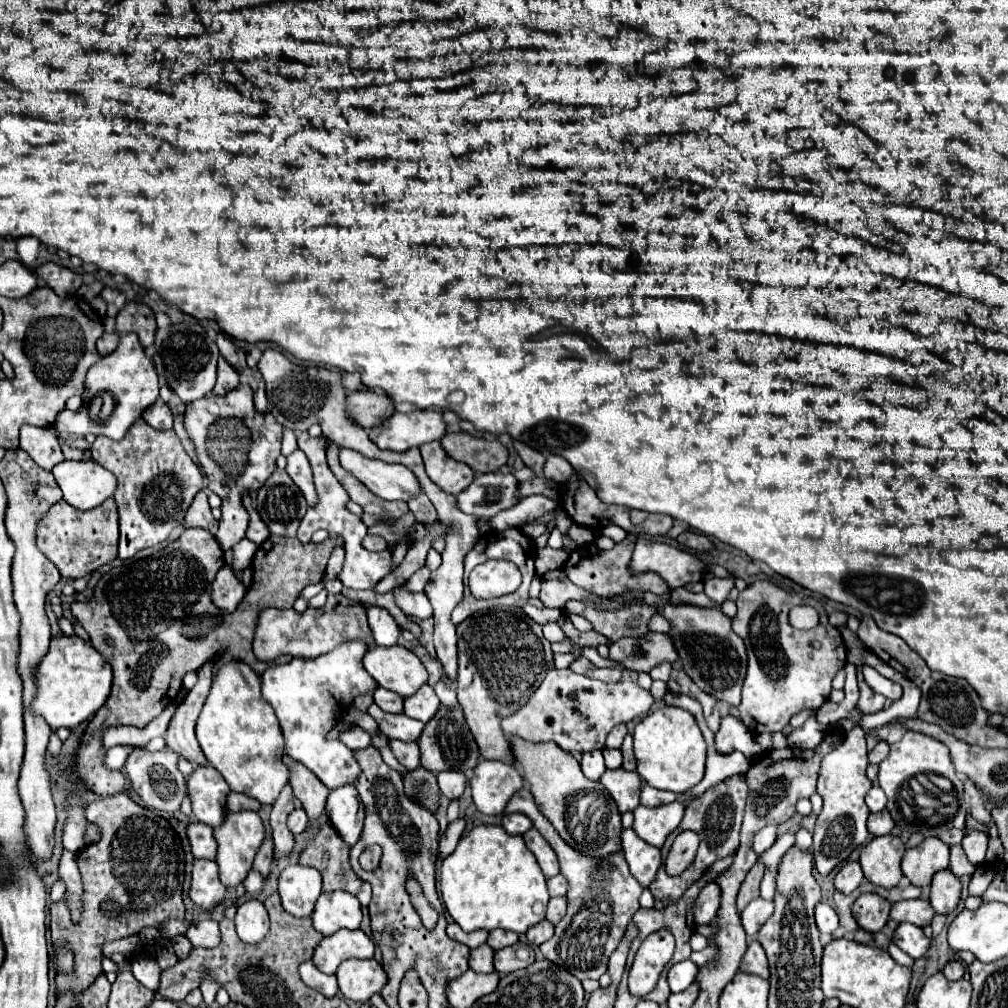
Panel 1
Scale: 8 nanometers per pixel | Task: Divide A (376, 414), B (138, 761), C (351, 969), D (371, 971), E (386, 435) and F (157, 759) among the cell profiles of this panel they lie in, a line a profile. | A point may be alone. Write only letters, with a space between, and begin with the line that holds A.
A
B F
C D
E

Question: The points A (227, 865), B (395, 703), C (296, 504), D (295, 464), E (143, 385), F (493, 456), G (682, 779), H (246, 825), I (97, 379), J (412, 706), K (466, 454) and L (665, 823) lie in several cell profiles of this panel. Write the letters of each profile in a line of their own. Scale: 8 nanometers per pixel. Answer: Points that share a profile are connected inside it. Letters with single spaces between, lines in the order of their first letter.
A H
B
C
D
E I
F K
G
J
L

